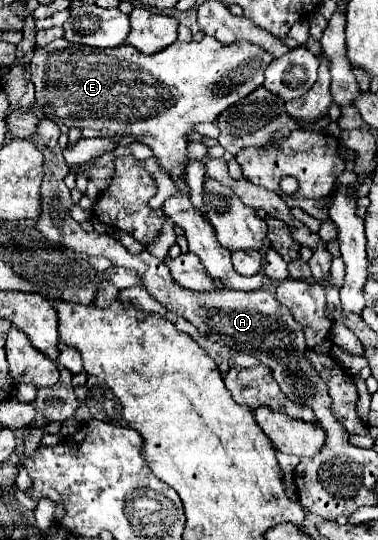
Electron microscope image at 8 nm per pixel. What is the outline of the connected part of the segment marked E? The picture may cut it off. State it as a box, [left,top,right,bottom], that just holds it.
[30,38,272,292]

